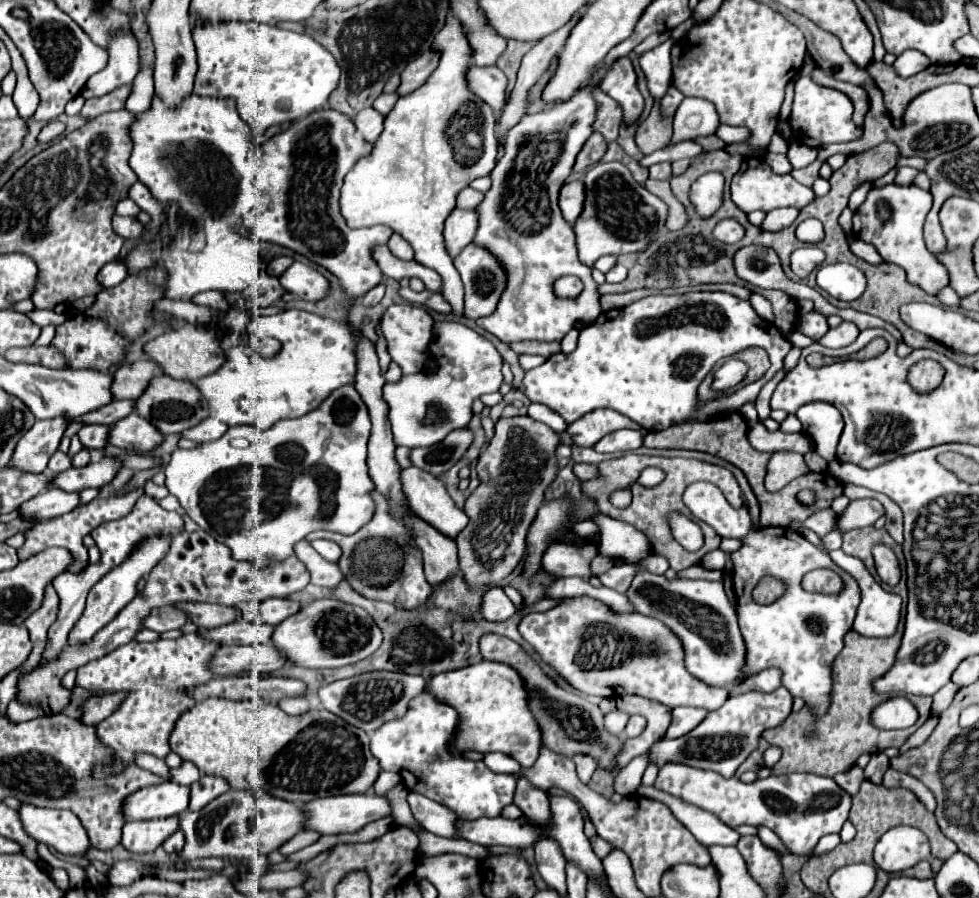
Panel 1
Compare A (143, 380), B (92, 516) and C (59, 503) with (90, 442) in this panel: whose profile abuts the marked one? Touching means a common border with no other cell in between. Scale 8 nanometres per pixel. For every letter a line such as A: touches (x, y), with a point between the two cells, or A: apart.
A: apart
B: apart
C: apart

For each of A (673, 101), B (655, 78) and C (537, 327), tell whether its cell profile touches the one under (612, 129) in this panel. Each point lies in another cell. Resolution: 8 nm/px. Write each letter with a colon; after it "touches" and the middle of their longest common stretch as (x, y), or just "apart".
A: apart
B: apart
C: touches (596, 108)

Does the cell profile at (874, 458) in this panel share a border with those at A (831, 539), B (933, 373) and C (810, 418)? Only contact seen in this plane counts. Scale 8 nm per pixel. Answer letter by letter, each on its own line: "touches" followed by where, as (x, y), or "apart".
A: apart
B: touches (912, 386)
C: touches (837, 410)

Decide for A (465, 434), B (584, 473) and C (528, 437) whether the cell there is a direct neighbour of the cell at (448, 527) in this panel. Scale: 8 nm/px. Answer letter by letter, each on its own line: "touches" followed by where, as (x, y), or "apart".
A: touches (425, 470)
B: apart
C: touches (466, 524)

